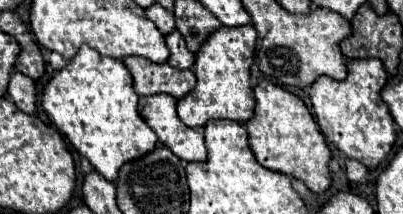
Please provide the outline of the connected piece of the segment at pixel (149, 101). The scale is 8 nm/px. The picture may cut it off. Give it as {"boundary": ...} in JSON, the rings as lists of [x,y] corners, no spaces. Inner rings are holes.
{"boundary":[[[166,94],[140,98],[140,114],[146,124],[158,134],[160,142],[168,146],[184,162],[206,160],[204,132],[188,128],[176,114],[176,100]]]}

